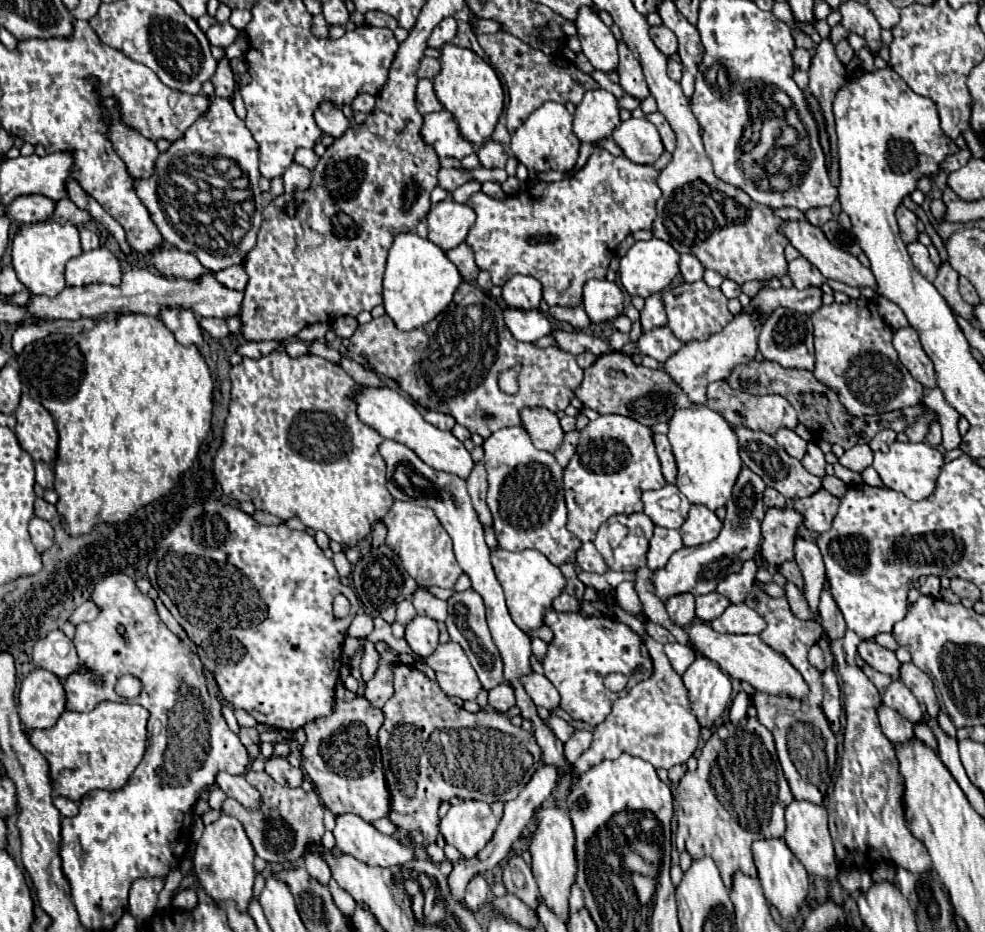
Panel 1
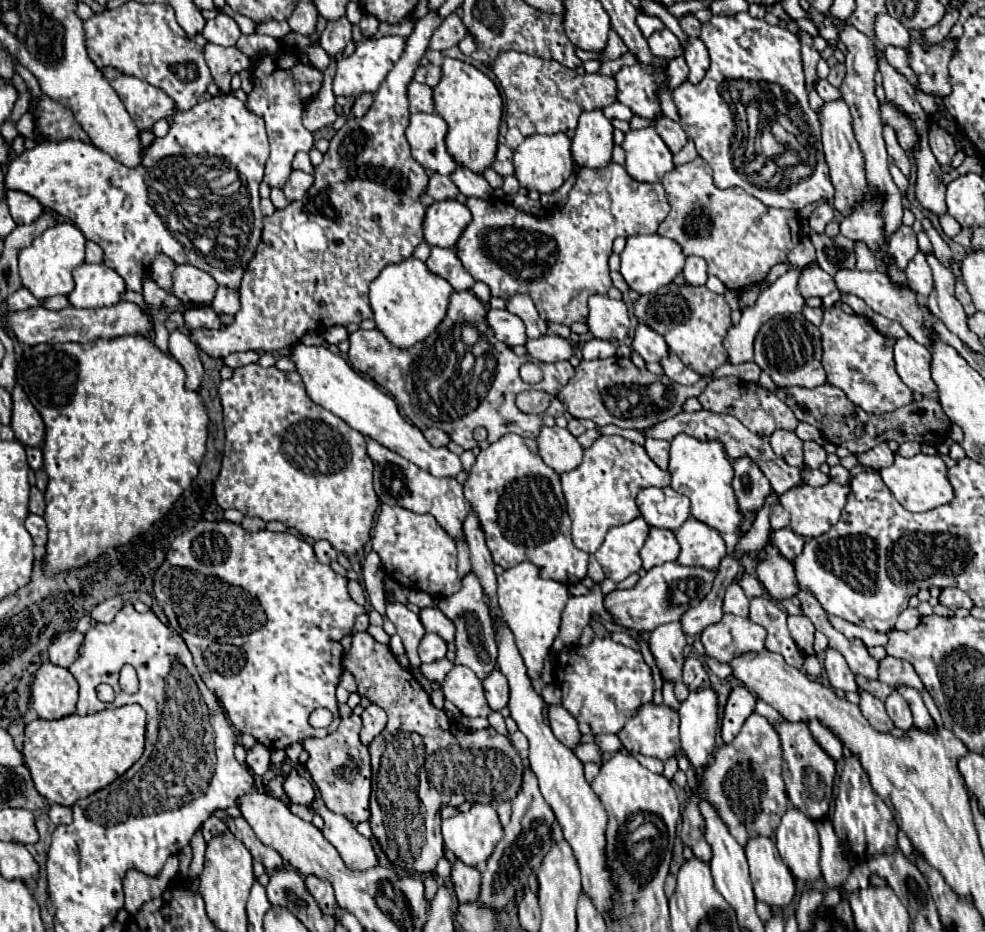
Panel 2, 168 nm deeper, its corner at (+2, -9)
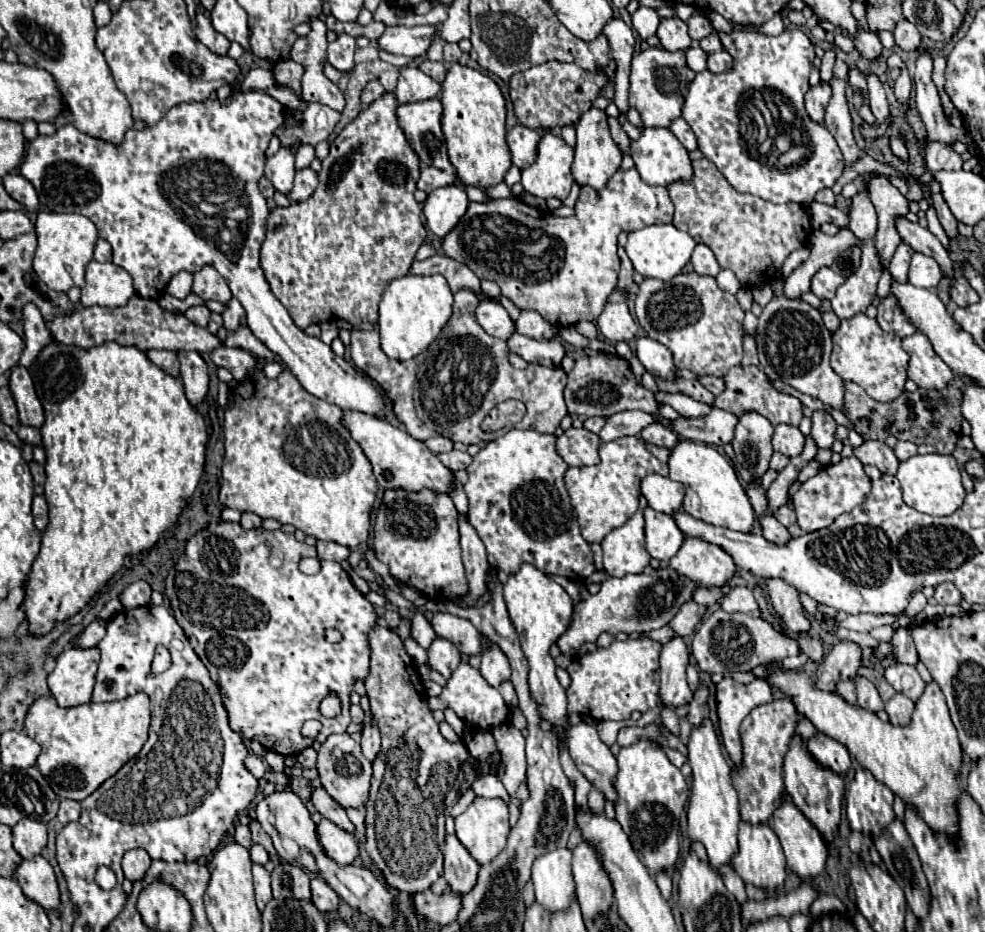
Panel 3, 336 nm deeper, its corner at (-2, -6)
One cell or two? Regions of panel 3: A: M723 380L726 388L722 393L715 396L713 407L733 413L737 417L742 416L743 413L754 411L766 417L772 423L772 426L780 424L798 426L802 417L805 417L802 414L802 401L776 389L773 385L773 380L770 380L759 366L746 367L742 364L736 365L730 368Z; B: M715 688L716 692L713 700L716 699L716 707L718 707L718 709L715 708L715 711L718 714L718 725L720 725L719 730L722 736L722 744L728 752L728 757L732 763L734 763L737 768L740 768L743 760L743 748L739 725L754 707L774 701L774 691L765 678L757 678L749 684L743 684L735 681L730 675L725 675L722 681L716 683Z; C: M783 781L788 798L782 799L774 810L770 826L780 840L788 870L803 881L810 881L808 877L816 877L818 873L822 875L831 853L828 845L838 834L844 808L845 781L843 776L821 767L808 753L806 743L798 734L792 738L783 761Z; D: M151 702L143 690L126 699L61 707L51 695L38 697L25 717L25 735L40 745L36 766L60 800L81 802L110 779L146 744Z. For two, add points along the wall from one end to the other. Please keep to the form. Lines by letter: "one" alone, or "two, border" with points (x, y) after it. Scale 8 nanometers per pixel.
A: one
B: one
C: two, border (787, 798), (820, 833), (821, 838), (827, 845)
D: one

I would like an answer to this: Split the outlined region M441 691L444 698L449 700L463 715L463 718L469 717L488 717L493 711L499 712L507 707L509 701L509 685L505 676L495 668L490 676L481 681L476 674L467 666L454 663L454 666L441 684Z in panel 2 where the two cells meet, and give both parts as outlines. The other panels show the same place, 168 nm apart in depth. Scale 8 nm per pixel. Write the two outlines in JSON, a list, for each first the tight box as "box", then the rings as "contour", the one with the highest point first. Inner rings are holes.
[{"box":[441,663,493,719],"contour":[[[454,663],[441,687],[444,698],[462,712],[464,719],[488,717],[493,712],[485,698],[482,681],[467,666]]]},{"box":[482,668,509,712],"contour":[[[495,668],[490,676],[482,681],[483,692],[489,707],[494,712],[499,712],[507,707],[509,701],[509,685],[505,676]]]}]

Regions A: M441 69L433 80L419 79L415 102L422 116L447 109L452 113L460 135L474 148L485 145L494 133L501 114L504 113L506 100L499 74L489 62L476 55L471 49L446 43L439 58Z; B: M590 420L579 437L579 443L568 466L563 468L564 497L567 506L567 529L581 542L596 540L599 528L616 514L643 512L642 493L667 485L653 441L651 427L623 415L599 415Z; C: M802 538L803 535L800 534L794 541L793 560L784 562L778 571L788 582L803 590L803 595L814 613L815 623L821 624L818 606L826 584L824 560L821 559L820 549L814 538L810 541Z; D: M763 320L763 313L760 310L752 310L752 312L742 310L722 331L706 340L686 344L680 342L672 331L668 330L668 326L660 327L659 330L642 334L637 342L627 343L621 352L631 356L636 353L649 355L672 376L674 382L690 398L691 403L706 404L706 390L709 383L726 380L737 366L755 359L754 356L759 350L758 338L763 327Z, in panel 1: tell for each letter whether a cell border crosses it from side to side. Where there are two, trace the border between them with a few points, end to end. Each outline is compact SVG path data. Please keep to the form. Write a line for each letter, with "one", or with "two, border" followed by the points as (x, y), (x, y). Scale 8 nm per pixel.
A: two, border (433, 80), (432, 88), (435, 92), (435, 97), (443, 108)
B: one
C: two, border (794, 559), (803, 577), (803, 589)
D: two, border (682, 343), (673, 354), (663, 366)

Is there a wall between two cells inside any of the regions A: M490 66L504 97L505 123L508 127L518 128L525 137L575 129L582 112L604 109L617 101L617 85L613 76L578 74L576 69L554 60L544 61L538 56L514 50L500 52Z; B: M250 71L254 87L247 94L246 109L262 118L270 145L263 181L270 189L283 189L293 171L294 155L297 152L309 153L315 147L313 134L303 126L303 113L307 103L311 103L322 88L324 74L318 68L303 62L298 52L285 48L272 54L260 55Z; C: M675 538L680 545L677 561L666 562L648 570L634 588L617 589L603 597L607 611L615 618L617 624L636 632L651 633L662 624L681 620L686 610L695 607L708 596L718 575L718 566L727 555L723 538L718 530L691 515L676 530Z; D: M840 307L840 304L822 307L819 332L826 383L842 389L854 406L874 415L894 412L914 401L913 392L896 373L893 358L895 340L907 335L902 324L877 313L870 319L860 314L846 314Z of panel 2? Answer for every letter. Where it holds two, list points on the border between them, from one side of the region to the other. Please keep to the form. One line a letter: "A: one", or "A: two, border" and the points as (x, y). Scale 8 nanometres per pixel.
A: one
B: one
C: two, border (676, 561), (683, 565), (696, 565), (716, 570)
D: two, border (869, 319), (880, 332), (894, 340)

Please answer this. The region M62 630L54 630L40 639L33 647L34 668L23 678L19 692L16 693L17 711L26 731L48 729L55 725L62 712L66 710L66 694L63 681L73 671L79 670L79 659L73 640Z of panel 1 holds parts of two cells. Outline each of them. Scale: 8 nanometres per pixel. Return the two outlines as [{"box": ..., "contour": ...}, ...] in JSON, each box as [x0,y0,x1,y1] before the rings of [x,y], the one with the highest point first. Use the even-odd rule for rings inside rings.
[{"box":[32,630,79,681],"contour":[[[54,630],[33,647],[32,665],[52,671],[62,681],[73,671],[79,670],[76,647],[73,640],[66,636],[62,630]]]},{"box":[16,667,66,731],"contour":[[[34,667],[21,681],[16,693],[17,711],[26,731],[48,729],[66,710],[63,681],[47,669]]]}]

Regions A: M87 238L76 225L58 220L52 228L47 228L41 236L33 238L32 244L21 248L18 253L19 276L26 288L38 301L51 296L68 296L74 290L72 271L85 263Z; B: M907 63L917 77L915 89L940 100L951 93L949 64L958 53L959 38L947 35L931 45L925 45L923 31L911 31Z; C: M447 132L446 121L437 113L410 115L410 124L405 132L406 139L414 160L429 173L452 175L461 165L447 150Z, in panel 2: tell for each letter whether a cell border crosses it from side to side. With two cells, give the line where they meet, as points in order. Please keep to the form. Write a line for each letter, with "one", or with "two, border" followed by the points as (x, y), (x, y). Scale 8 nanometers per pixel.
A: one
B: one
C: one

